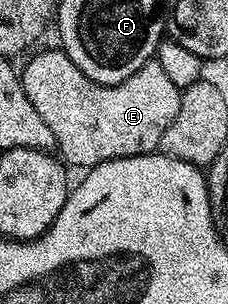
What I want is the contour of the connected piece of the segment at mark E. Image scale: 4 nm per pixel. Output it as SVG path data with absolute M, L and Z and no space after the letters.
M54 49L39 52L25 68L20 68L19 74L23 93L27 93L27 101L35 105L35 113L39 113L47 129L51 129L57 142L56 150L70 168L88 169L103 161L154 154L161 146L163 133L167 133L167 125L171 125L171 121L175 121L175 113L179 113L182 88L170 81L167 72L156 61L147 62L135 69L127 81L103 85L88 79L64 51Z

